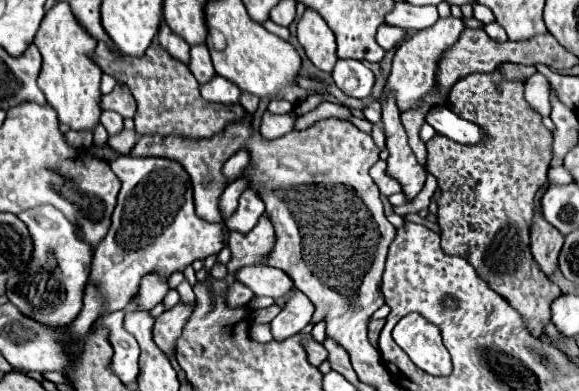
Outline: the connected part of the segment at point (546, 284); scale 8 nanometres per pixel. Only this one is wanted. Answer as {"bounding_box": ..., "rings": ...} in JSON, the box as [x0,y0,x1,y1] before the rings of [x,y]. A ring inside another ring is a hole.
{"bounding_box":[426,72,562,336],"rings":[[[498,72],[490,74],[470,74],[458,80],[448,96],[448,106],[464,120],[472,120],[492,134],[488,144],[466,146],[448,140],[446,136],[436,136],[436,140],[428,140],[428,162],[426,170],[438,178],[438,186],[442,188],[442,196],[438,198],[438,226],[442,232],[442,248],[446,254],[458,254],[466,262],[474,266],[478,276],[498,292],[512,308],[516,308],[526,322],[528,330],[536,336],[544,336],[544,328],[552,322],[552,302],[562,296],[560,288],[540,270],[536,260],[530,254],[530,226],[534,222],[534,196],[538,188],[546,182],[546,172],[550,168],[552,156],[544,152],[550,140],[550,132],[542,124],[542,116],[528,108],[524,96],[522,82],[504,80]],[[492,80],[500,84],[500,92],[492,88]]]}

